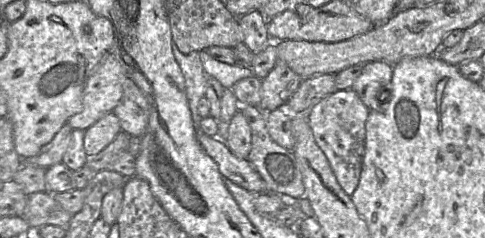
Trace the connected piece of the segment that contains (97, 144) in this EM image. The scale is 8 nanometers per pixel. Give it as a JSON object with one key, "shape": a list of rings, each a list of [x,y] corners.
{"shape":[[[109,112],[84,130],[84,150],[87,155],[95,155],[112,142],[121,131],[118,117]]]}

